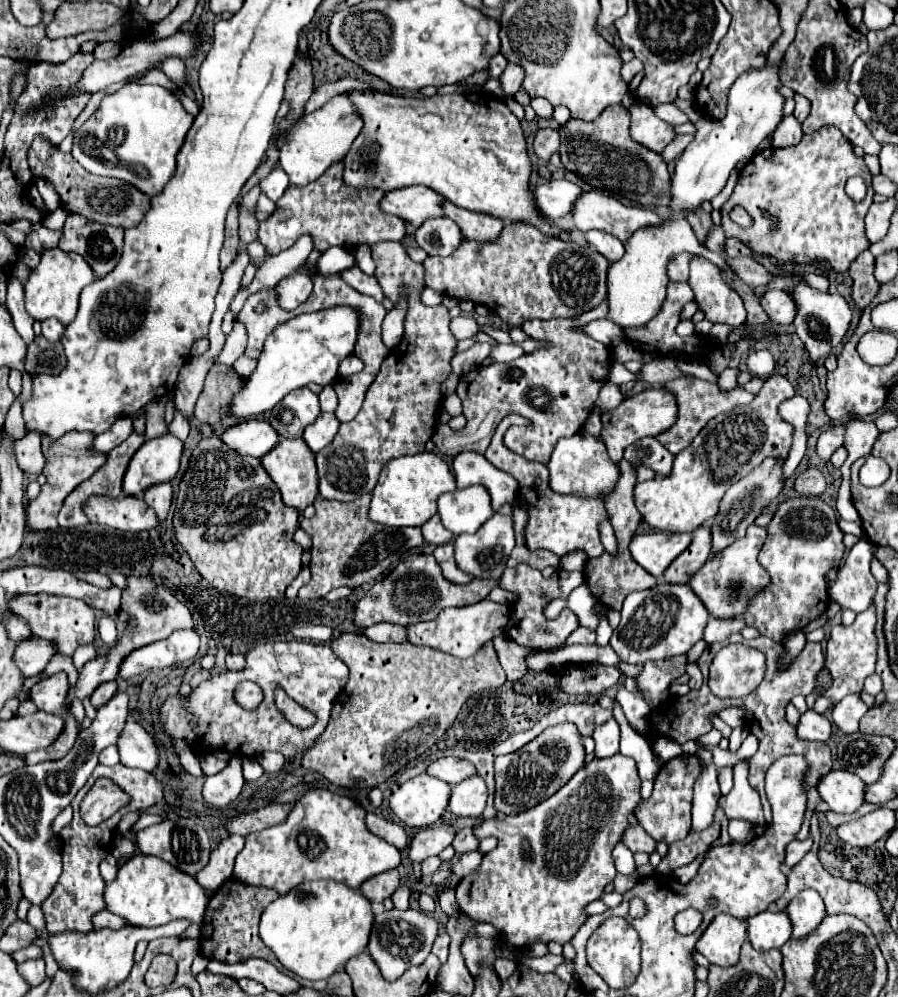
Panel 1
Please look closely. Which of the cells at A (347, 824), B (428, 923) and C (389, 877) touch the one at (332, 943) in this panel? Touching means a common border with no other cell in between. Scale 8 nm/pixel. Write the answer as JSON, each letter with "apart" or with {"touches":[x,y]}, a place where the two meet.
{"A":{"touches":[320,879]},"B":{"touches":[370,931]},"C":{"touches":[365,897]}}

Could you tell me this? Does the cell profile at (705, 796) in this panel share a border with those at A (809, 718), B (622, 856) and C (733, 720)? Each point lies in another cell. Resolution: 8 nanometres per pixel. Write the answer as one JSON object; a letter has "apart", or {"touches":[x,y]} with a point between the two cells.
{"A":"apart","B":"apart","C":"apart"}

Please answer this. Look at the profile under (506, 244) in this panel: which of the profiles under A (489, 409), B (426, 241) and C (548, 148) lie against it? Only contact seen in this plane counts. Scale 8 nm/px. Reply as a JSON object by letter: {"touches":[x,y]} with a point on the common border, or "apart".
{"A":{"touches":[572,317]},"B":{"touches":[447,255]},"C":"apart"}

